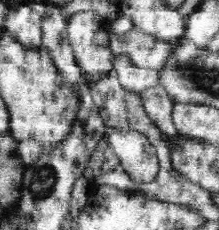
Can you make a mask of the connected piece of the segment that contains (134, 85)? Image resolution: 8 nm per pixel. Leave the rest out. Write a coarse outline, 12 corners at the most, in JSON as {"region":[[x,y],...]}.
{"region":[[114,57],[119,86],[141,94],[158,85],[158,71],[133,67]]}

